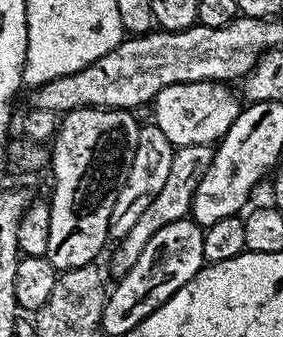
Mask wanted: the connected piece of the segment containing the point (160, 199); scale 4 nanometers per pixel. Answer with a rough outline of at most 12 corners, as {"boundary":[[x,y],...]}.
{"boundary":[[177,148],[160,193],[117,244],[109,274],[136,264],[154,233],[190,215],[215,148]]}

